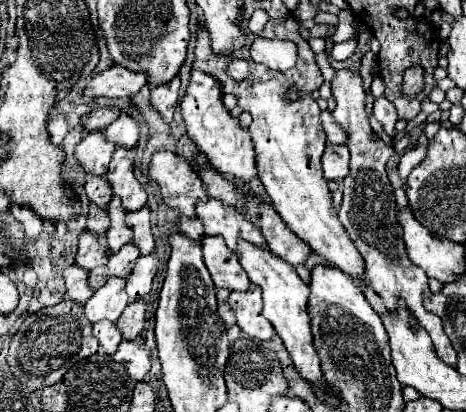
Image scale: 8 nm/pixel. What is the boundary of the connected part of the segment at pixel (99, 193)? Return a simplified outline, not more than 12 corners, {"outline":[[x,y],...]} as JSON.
{"outline":[[102,176],[86,178],[84,192],[92,204],[106,210],[112,200]]}

